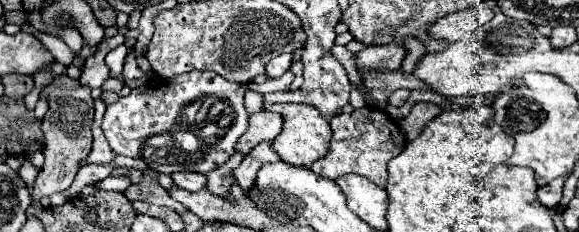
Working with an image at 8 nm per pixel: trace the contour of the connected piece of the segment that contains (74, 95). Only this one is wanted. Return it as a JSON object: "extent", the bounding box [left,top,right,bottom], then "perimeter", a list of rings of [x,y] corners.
{"extent":[32,75,94,201],"perimeter":[[[54,75],[52,83],[46,85],[40,93],[40,97],[48,99],[48,113],[42,119],[42,133],[44,133],[44,165],[36,177],[32,197],[38,201],[44,195],[54,195],[64,189],[68,189],[74,181],[74,175],[78,171],[78,163],[88,155],[92,149],[92,115],[94,115],[94,99],[90,97],[90,89],[80,85],[76,79],[70,79],[68,75]]]}

